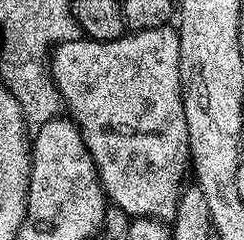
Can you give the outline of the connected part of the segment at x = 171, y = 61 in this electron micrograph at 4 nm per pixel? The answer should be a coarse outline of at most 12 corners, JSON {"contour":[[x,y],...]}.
{"contour":[[181,32],[77,37],[51,82],[105,196],[174,219]]}

